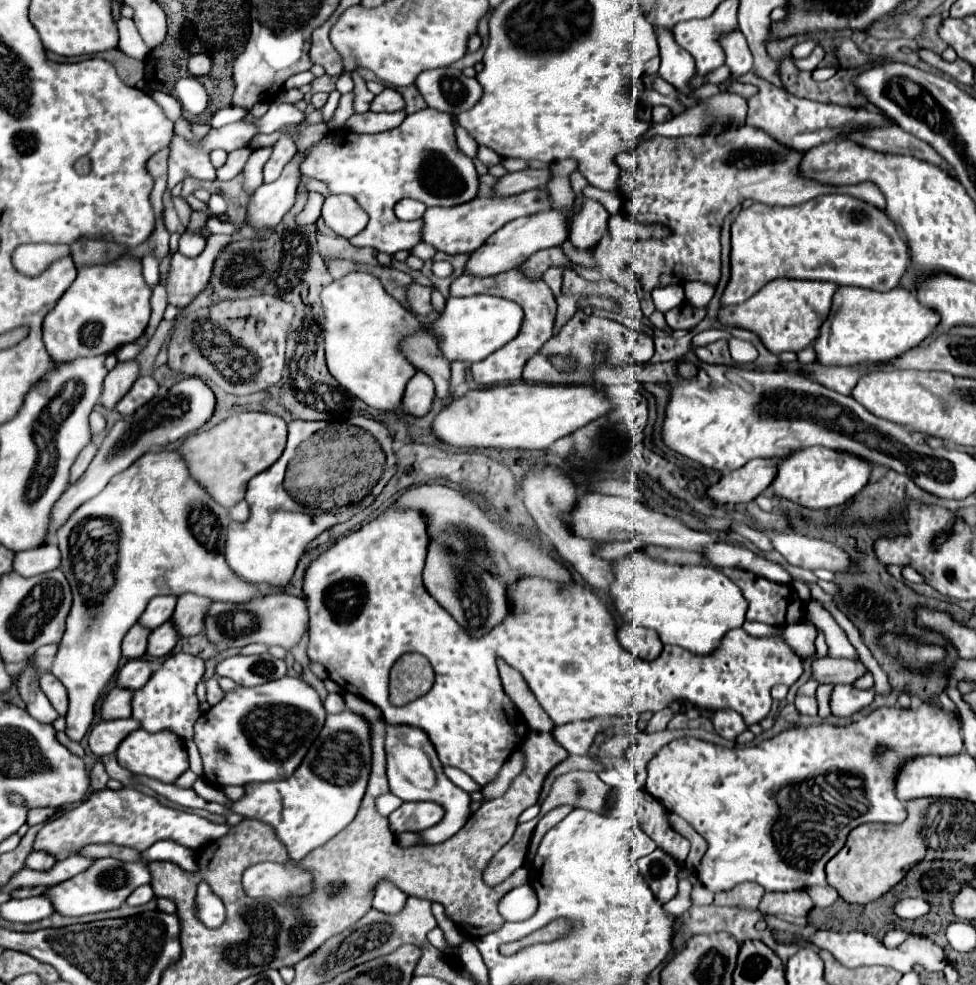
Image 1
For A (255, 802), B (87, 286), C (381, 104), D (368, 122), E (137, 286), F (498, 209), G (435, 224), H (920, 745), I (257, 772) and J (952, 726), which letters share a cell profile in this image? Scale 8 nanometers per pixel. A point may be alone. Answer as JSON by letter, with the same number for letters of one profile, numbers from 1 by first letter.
{"A":1,"B":2,"C":3,"D":4,"E":2,"F":5,"G":5,"H":6,"I":7,"J":6}

